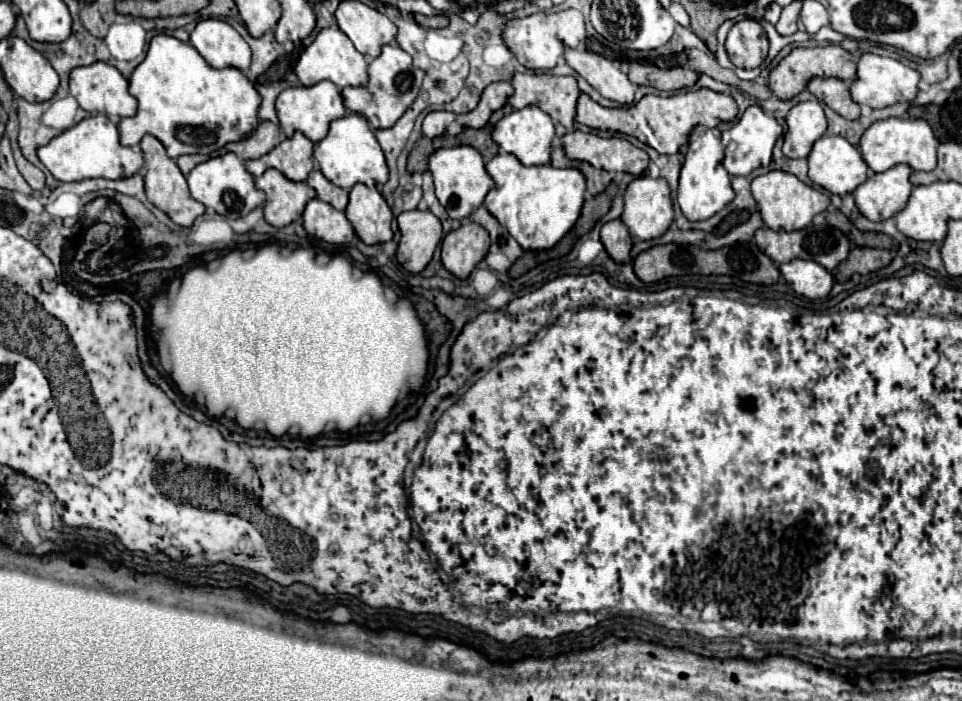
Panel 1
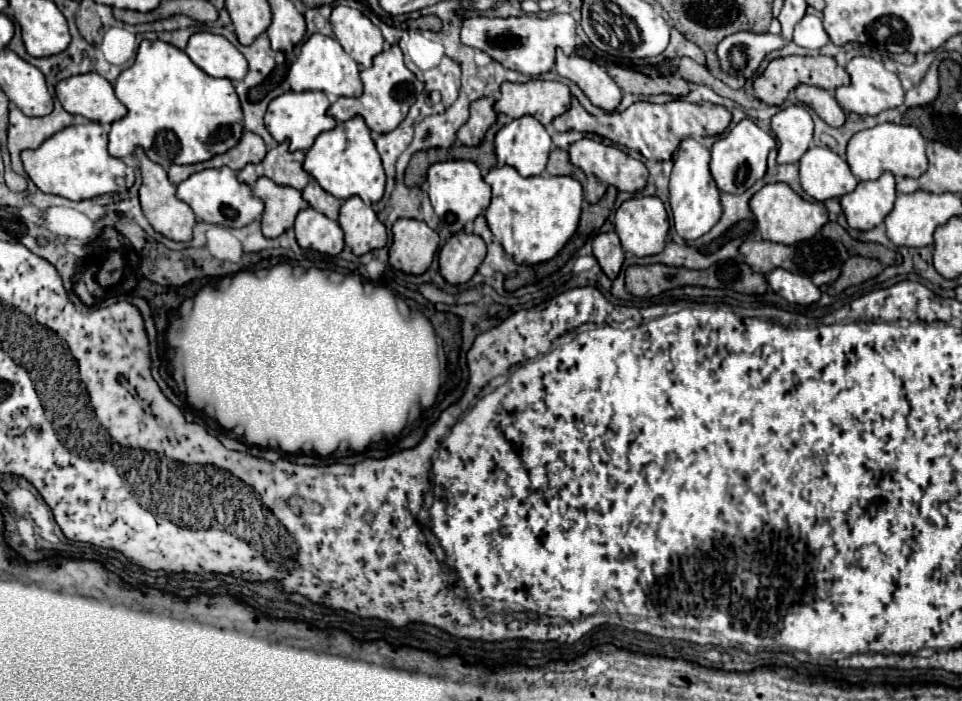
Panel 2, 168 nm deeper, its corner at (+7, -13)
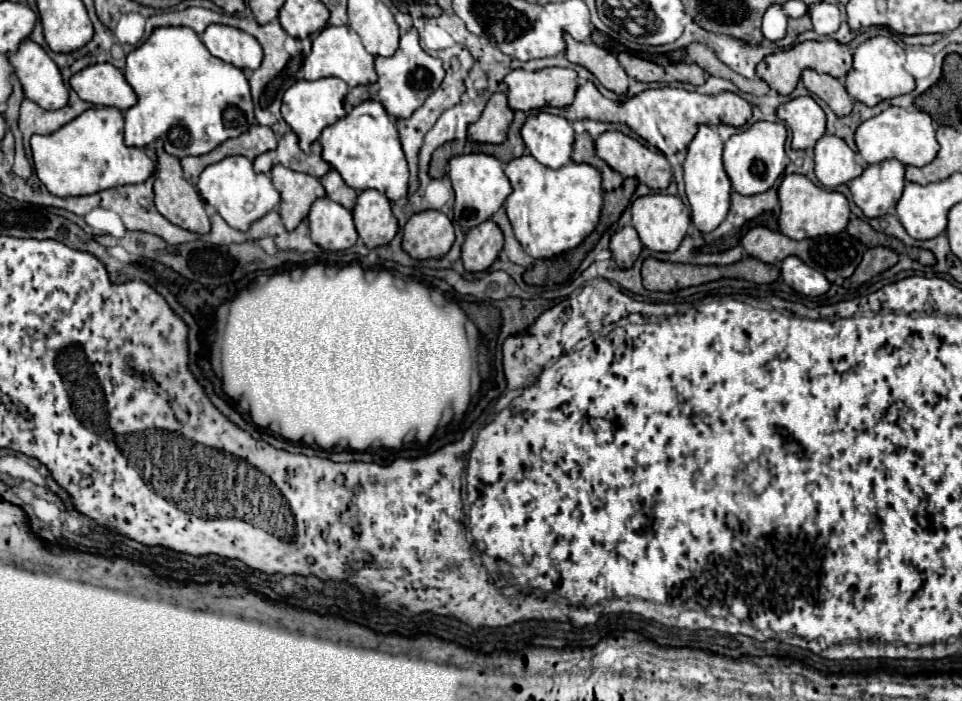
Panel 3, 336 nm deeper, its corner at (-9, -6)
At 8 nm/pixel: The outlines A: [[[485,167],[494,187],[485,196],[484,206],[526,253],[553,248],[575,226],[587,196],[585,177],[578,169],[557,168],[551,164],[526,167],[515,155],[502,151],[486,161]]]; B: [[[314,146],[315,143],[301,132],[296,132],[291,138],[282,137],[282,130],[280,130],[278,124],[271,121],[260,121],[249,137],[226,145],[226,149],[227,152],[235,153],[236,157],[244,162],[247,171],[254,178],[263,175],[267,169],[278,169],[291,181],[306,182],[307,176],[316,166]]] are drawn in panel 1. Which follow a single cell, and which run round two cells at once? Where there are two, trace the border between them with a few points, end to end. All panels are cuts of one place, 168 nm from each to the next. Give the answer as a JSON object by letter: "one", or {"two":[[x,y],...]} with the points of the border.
{"A":"one","B":{"two":[[283,137],[280,142],[264,154],[244,162]]}}

